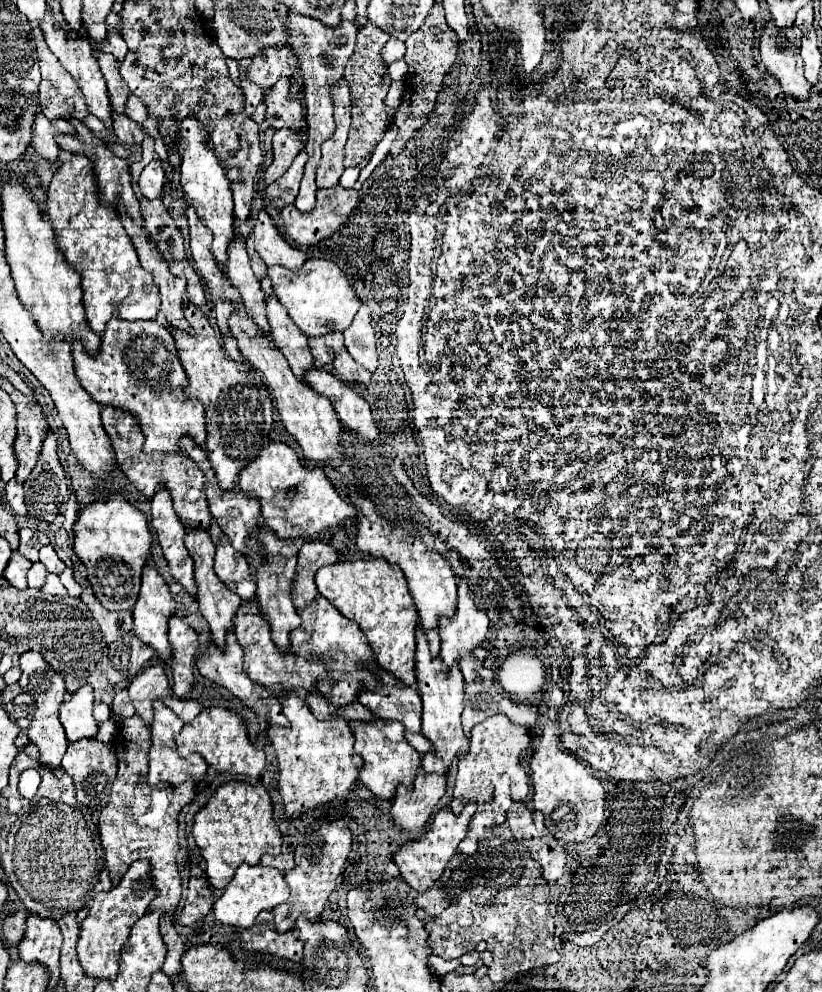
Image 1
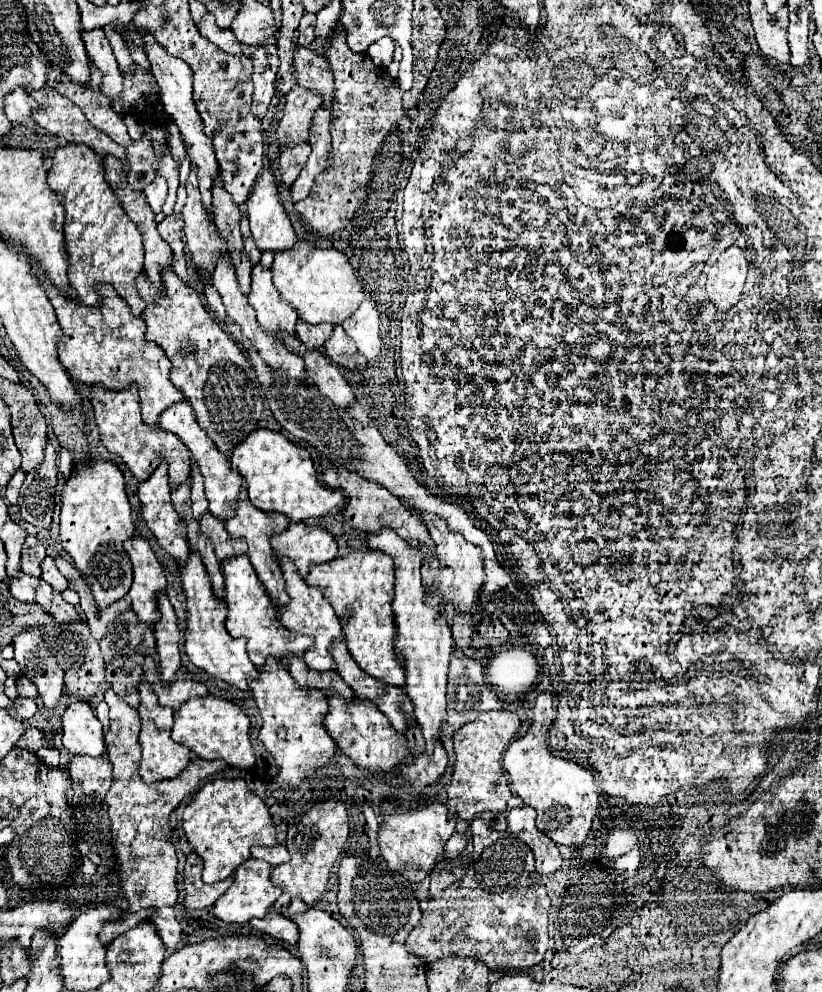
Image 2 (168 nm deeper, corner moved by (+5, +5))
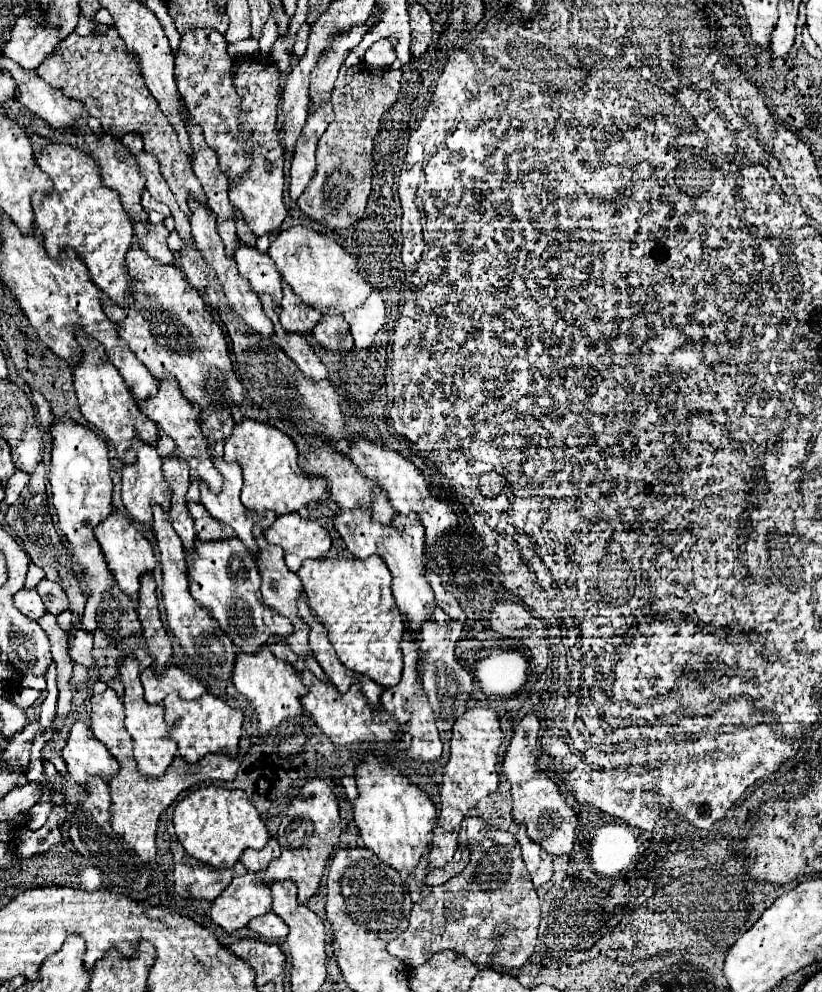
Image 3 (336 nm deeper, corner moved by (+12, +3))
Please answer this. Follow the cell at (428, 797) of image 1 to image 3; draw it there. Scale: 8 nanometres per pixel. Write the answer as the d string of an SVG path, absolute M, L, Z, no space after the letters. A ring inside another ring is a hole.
M408 633L402 639L402 653L404 653L404 671L402 671L402 681L392 687L386 689L382 695L382 707L388 711L388 715L394 719L394 723L398 723L400 731L408 731L412 741L420 741L418 743L418 751L422 753L420 759L430 763L436 761L442 755L442 741L438 737L436 725L434 725L434 713L428 705L428 699L424 695L424 689L420 685L420 679L416 679L416 651L418 645L412 643L412 639L408 639Z

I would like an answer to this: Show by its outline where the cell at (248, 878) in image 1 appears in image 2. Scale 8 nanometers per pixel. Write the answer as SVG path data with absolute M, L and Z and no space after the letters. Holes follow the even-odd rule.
M247 859L245 863L241 863L235 871L235 881L231 883L231 887L217 899L213 911L215 917L221 919L223 923L247 923L253 917L265 917L267 909L279 899L281 895L281 887L271 885L269 881L269 873L271 867L267 861L259 861L259 859Z

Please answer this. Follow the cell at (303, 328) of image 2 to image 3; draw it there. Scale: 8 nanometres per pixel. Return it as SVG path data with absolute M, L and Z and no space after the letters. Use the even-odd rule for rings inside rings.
M284 283L284 299L280 305L280 325L290 333L308 335L316 327L316 323L320 323L320 319L322 319L320 311L296 299L292 289L286 287Z

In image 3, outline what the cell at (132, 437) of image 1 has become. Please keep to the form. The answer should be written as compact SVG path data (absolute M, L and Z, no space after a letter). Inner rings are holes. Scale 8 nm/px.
M78 331L76 337L78 337L78 343L84 347L84 361L74 367L74 387L76 387L80 411L82 411L84 419L88 423L92 423L96 427L96 431L116 447L118 459L124 465L132 465L132 463L136 463L136 455L130 451L130 439L138 437L144 443L156 445L158 427L156 427L156 423L152 423L152 419L148 419L140 411L140 407L132 399L120 371L112 363L102 359L104 349L100 347L100 343L96 343L96 339L92 339L92 335L88 335L84 331Z

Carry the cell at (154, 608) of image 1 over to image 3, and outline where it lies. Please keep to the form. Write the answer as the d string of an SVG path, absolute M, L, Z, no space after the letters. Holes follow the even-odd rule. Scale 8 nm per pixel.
M112 513L108 519L104 519L104 523L100 523L100 527L96 527L96 537L98 543L112 567L112 573L116 577L118 587L136 603L138 601L138 589L140 589L140 577L144 573L152 573L156 567L156 557L154 551L148 543L148 539L130 523L128 517L124 517L122 513Z

